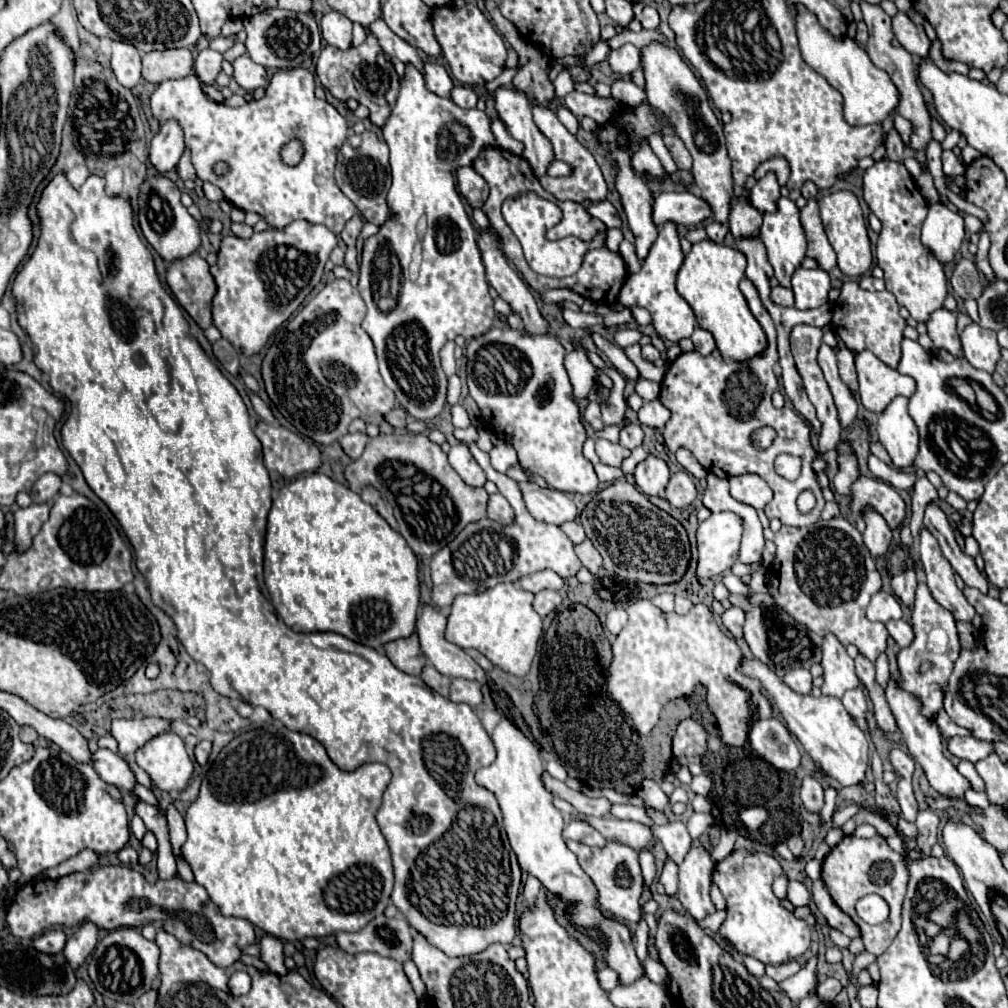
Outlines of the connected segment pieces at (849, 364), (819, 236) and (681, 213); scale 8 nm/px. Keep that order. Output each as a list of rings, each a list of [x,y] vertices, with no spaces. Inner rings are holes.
[[[845,346],[837,348],[841,380],[851,388],[851,392],[857,392],[857,370],[855,370],[855,364],[853,364],[853,356],[855,356],[855,352],[849,350],[849,348],[845,348]]]
[[[809,198],[805,208],[801,210],[801,226],[807,238],[807,256],[815,258],[819,262],[819,268],[823,270],[831,270],[837,266],[837,258],[835,252],[825,236],[821,218],[819,218],[819,206],[815,198]]]
[[[663,192],[653,198],[653,222],[657,226],[673,220],[679,226],[695,224],[699,226],[703,220],[711,216],[709,204],[703,198],[691,192]]]

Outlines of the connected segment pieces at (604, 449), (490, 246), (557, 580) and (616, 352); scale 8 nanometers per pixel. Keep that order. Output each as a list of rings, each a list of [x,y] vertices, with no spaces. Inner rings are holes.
[[[597,440],[597,442],[603,442],[603,444],[597,444],[597,454],[601,458],[603,464],[609,464],[609,466],[619,466],[623,458],[629,456],[629,450],[623,448],[621,444],[613,444],[609,440]]]
[[[479,230],[479,250],[481,250],[481,256],[483,256],[483,266],[485,266],[485,274],[487,274],[487,280],[489,284],[499,292],[499,296],[511,306],[513,312],[519,312],[521,318],[523,318],[523,324],[525,328],[529,328],[529,332],[547,332],[547,320],[539,314],[537,310],[537,304],[535,304],[535,298],[533,294],[529,292],[529,286],[525,284],[525,280],[521,278],[521,274],[509,264],[509,260],[503,256],[503,250],[501,250],[501,242],[499,238],[495,236],[493,230]]]
[[[541,570],[541,572],[535,572],[535,574],[529,574],[529,576],[523,576],[519,580],[519,586],[523,590],[529,590],[533,594],[537,594],[539,590],[545,590],[545,588],[551,588],[551,590],[561,590],[565,584],[565,580],[561,576],[557,576],[553,570]]]
[[[593,336],[593,338],[595,338],[595,342],[599,342],[597,348],[605,352],[605,356],[609,358],[609,362],[611,362],[625,378],[629,378],[629,380],[633,380],[633,382],[641,380],[641,374],[639,374],[637,366],[627,358],[627,354],[623,352],[623,348],[613,346],[611,342],[607,342],[607,340],[601,338],[601,336]]]

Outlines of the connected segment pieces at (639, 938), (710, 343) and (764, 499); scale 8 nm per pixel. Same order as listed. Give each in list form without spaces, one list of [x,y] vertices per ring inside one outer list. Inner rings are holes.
[[[641,920],[635,926],[635,950],[637,950],[641,964],[645,964],[645,958],[647,958],[647,934],[649,934],[649,928],[647,928],[645,920]]]
[[[695,328],[695,332],[691,334],[691,340],[695,344],[695,350],[701,354],[701,356],[709,356],[713,350],[715,350],[715,340],[713,336],[703,330],[703,328]]]
[[[743,474],[729,478],[731,496],[743,504],[753,506],[755,510],[765,508],[765,504],[773,498],[773,490],[767,486],[767,482],[757,474]]]

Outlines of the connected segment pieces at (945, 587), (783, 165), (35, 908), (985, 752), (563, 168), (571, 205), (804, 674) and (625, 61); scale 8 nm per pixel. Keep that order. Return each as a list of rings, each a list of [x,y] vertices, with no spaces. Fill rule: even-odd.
[[[921,528],[921,538],[919,538],[919,558],[927,576],[927,586],[933,594],[933,598],[947,608],[955,620],[971,622],[975,612],[973,606],[965,600],[963,592],[955,584],[955,570],[951,568],[949,560],[941,554],[937,538],[927,530]]]
[[[781,156],[771,158],[771,160],[765,160],[765,162],[755,170],[753,176],[759,180],[759,178],[765,176],[767,172],[775,172],[775,174],[777,174],[777,180],[779,180],[781,186],[785,186],[787,180],[789,180],[789,164],[787,164],[787,160],[781,158]]]
[[[103,866],[69,874],[61,880],[31,880],[17,892],[7,912],[7,924],[17,938],[35,938],[47,928],[77,926],[85,920],[93,920],[101,930],[115,930],[121,926],[143,928],[153,924],[159,930],[163,928],[165,932],[175,934],[183,944],[205,952],[217,966],[235,964],[241,958],[243,948],[257,940],[255,926],[249,920],[221,916],[219,908],[199,884],[185,880],[181,884],[179,874],[149,884],[137,870],[127,866]]]
[[[955,736],[949,740],[949,752],[959,760],[967,760],[975,764],[987,758],[989,754],[993,754],[993,744],[987,740],[979,740],[975,736],[963,736],[963,738]]]
[[[555,160],[551,166],[549,166],[549,176],[569,176],[573,172],[573,168],[567,164],[567,162],[559,162]]]
[[[567,200],[557,204],[565,212],[565,218],[547,232],[547,240],[561,240],[561,230],[575,230],[575,238],[591,242],[597,236],[597,230],[607,230],[607,226],[601,220],[589,216],[589,212],[585,212],[579,202]]]
[[[797,668],[797,670],[785,672],[783,680],[795,692],[801,692],[801,694],[809,694],[811,692],[811,674],[805,668]]]
[[[623,44],[621,48],[617,48],[609,54],[609,64],[611,64],[613,72],[617,72],[621,76],[629,76],[641,64],[641,50],[635,48],[633,44]]]

